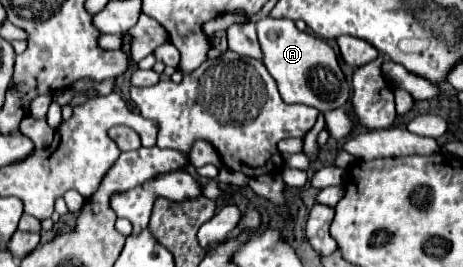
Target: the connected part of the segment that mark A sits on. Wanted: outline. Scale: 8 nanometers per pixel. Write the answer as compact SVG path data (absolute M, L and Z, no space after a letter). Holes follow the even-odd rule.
M260 18L256 22L258 28L258 40L264 52L264 66L268 68L268 72L274 76L274 80L278 82L278 90L280 96L286 104L306 104L306 106L314 106L316 110L320 110L322 114L328 110L336 110L342 108L348 98L348 84L346 78L338 66L338 58L334 54L334 50L318 36L300 32L292 20L274 20L274 18ZM318 68L326 68L334 74L334 78L330 78L330 84L326 88L314 88L312 86L312 72Z

